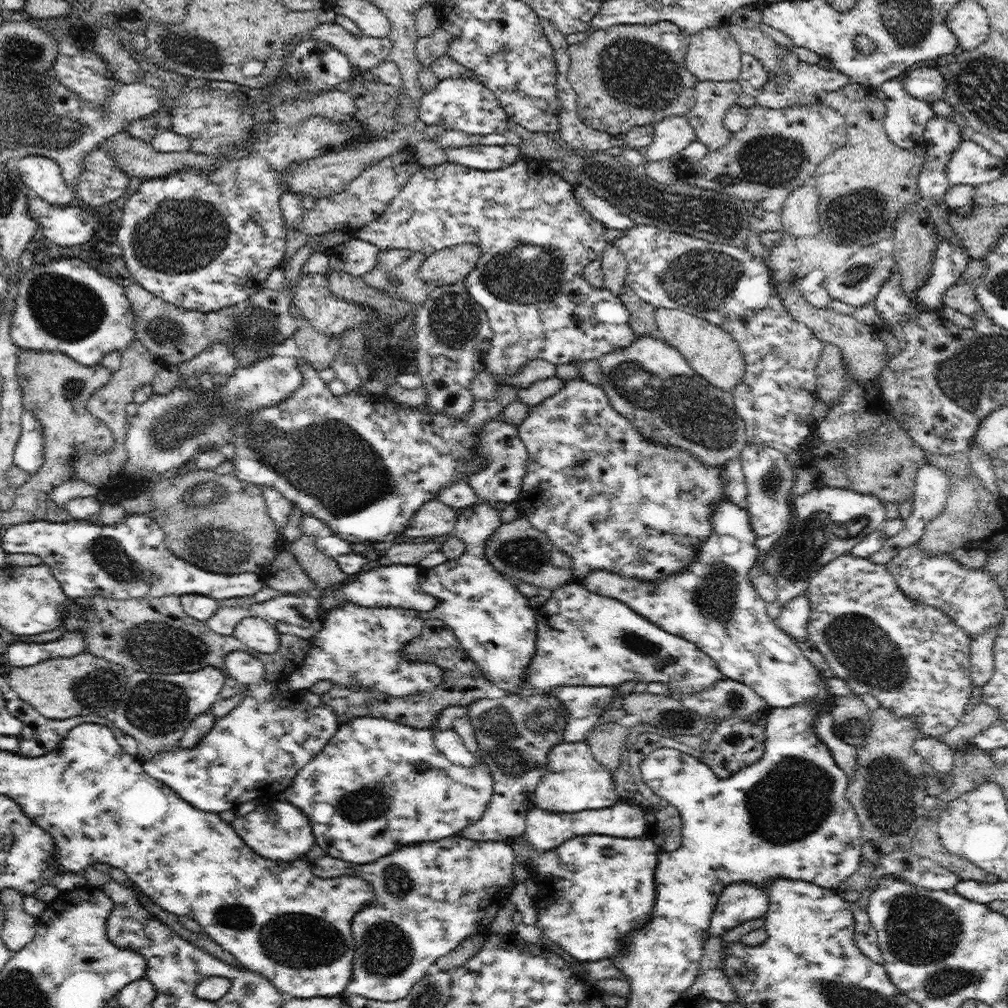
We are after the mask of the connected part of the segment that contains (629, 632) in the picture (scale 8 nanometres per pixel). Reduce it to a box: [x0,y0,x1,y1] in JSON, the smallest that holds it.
[518,582,724,694]

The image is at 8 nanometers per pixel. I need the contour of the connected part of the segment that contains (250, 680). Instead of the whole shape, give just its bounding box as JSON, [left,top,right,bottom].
[142,651,340,814]

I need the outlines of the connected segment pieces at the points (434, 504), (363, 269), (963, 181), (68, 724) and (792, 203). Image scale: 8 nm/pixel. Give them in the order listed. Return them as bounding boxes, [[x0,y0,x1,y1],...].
[[403,498,457,539],[327,239,380,276],[945,139,1007,186],[6,698,94,758],[781,186,819,236]]

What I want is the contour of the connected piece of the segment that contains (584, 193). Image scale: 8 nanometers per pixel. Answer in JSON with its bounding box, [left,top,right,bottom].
[573,184,635,231]

